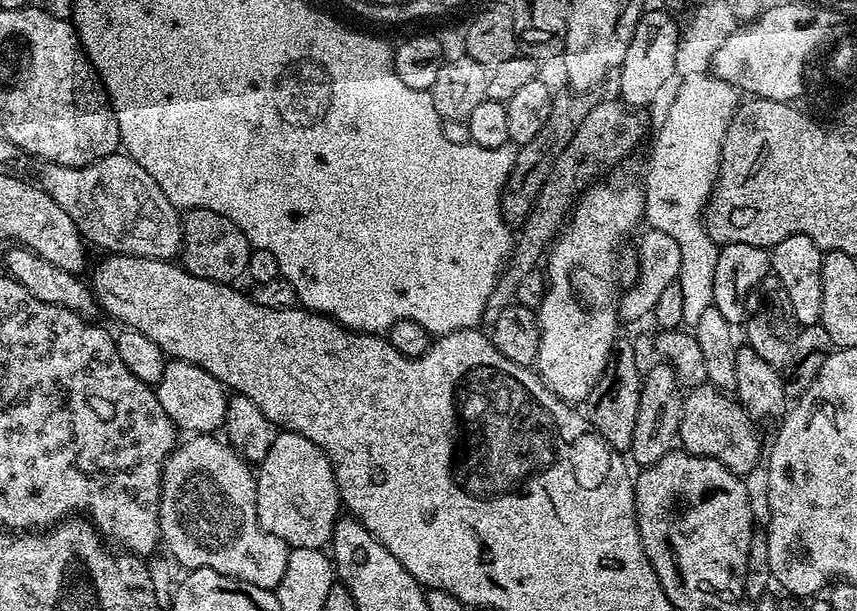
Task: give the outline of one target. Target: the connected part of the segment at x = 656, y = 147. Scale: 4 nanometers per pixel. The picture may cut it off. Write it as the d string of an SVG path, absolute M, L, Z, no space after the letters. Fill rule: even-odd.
M711 71L693 74L681 79L668 104L668 113L656 132L656 141L652 144L652 157L648 160L648 173L642 179L644 189L644 214L648 228L662 230L662 234L670 234L674 242L678 242L678 250L682 252L680 267L680 316L685 325L695 326L698 317L712 307L714 298L714 266L718 266L720 248L706 234L704 229L704 209L712 195L712 187L716 185L716 175L720 169L722 158L722 142L726 138L726 130L734 118L738 107L738 89L734 84L712 75Z

